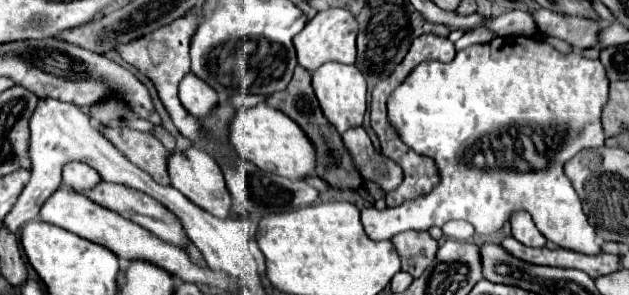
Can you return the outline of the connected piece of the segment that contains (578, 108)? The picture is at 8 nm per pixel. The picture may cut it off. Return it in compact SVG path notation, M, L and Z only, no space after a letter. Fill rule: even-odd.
M504 36L504 38L494 38L494 40L488 42L488 44L474 44L474 46L466 48L466 50L460 50L460 52L456 54L456 58L454 58L452 62L448 62L448 64L442 64L442 62L436 62L436 60L422 62L420 66L416 66L416 70L412 70L410 78L404 80L404 82L390 94L390 98L388 98L388 118L390 118L392 126L398 130L398 134L400 134L400 138L402 138L402 142L404 142L406 146L410 146L410 148L412 148L414 152L418 152L418 154L430 156L430 158L436 162L436 166L438 166L438 170L440 170L440 176L442 176L442 182L440 182L440 184L436 186L436 190L432 190L430 194L420 196L420 198L416 198L416 200L408 200L408 202L404 202L404 204L400 204L400 206L394 206L394 208L386 208L386 210L376 210L374 206L372 206L372 208L364 208L364 210L362 210L362 224L364 224L366 234L368 234L372 240L388 240L388 238L394 238L396 234L400 234L400 232L404 232L404 230L428 230L430 226L440 226L440 228L442 228L448 220L466 220L466 222L470 222L470 224L474 226L476 234L488 236L488 234L498 232L498 230L504 226L504 222L510 220L510 216L512 216L514 212L526 210L526 212L532 214L534 224L538 226L538 230L540 230L550 242L558 244L560 248L568 248L568 250L576 250L576 252L592 254L592 256L594 256L594 254L600 254L600 252L602 252L602 246L596 242L596 228L588 222L588 216L586 216L584 210L582 210L582 202L580 202L580 198L578 198L578 194L576 194L572 182L568 182L568 178L562 176L562 164L564 164L566 160L570 160L574 154L578 154L582 148L594 148L594 146L602 146L602 144L604 144L604 134L602 134L602 126L600 126L600 114L602 114L602 108L604 108L606 102L608 102L608 78L606 78L606 72L604 72L604 66L602 66L600 60L584 58L580 52L560 54L560 52L554 50L548 42L540 42L540 40L528 38L528 36ZM530 144L534 144L534 158L530 158L530 166L518 164L516 158L514 158L510 164L490 162L492 166L516 166L516 170L528 170L528 172L516 172L516 170L512 170L512 168L492 168L492 170L488 170L488 168L476 168L476 166L480 166L480 164L476 162L476 158L480 160L480 156L482 156L482 160L484 160L484 154L482 154L482 152L484 152L488 146L492 146L492 148L498 148L498 146L500 146L500 148L510 148L510 146L518 148L518 146L522 146L522 148L524 148L524 146L530 146Z

